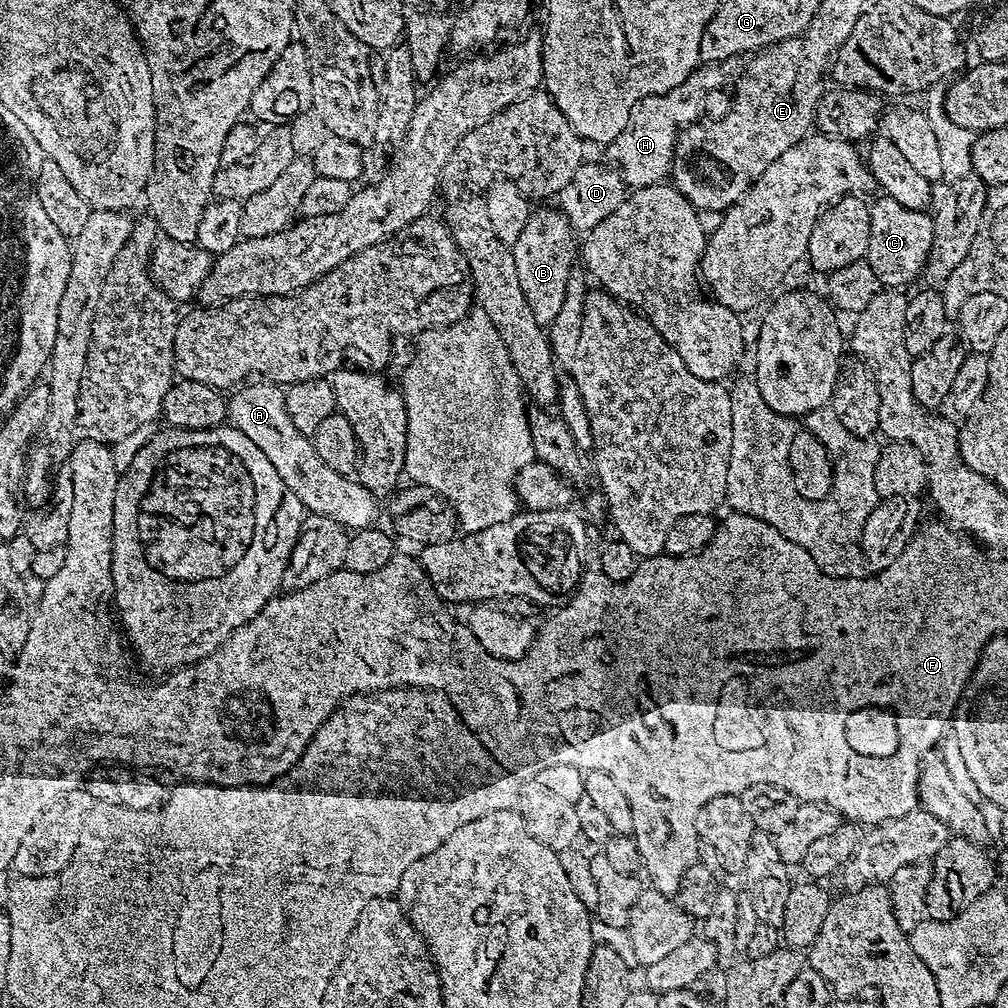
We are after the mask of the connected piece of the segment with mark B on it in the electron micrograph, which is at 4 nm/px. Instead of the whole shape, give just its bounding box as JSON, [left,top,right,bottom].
[511,206,573,326]

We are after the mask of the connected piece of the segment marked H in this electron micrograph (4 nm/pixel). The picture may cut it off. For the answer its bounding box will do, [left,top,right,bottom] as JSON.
[606,66,724,189]

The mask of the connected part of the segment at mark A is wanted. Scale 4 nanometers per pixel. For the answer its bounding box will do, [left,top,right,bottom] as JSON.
[228,380,378,530]

